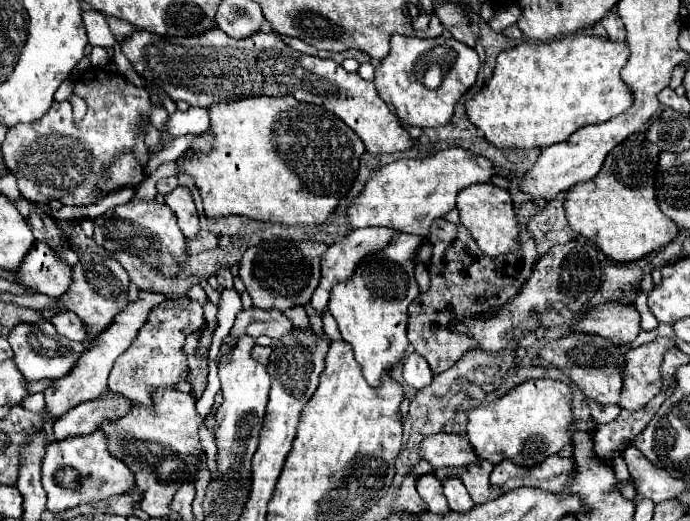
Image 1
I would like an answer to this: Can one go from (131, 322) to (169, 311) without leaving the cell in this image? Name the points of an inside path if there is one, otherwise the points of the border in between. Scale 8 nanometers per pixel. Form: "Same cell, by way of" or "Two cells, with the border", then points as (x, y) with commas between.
Two cells, with the border (110, 373), (117, 357), (120, 357), (129, 348), (134, 338), (137, 338), (139, 329), (145, 324), (150, 310), (162, 302), (174, 300), (175, 297)

